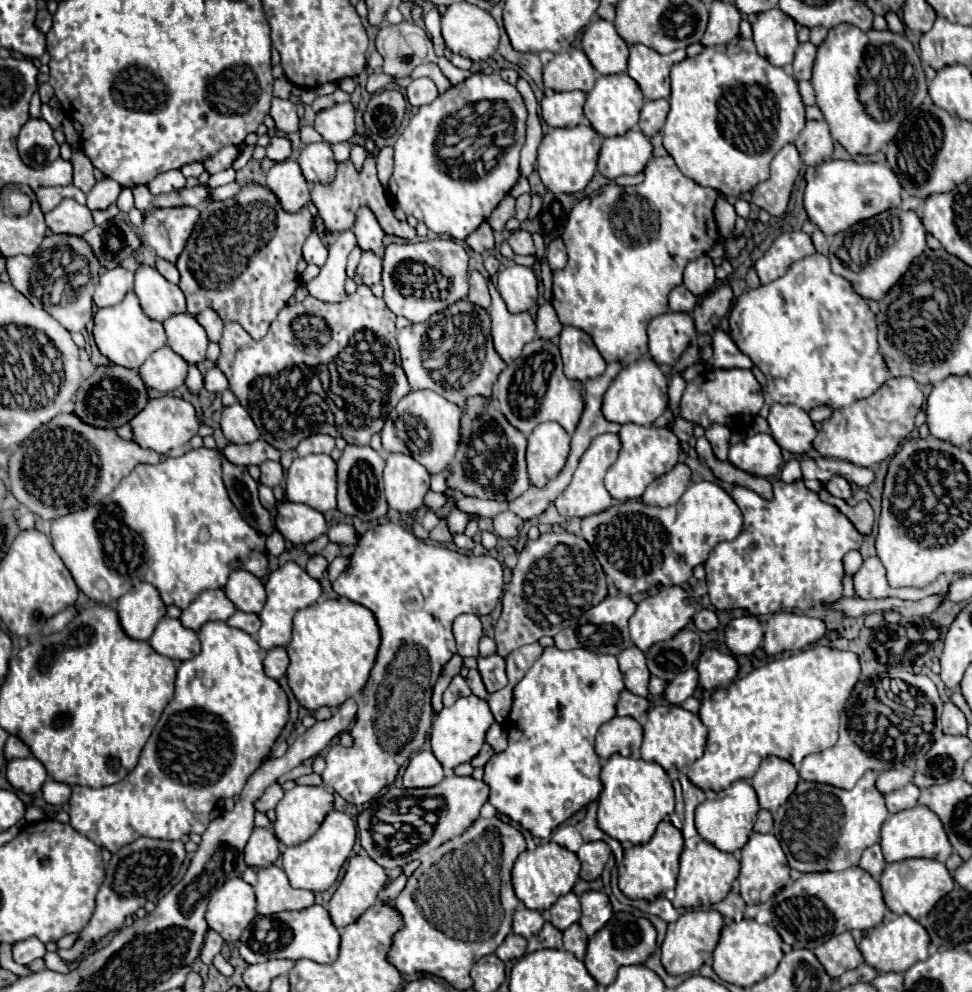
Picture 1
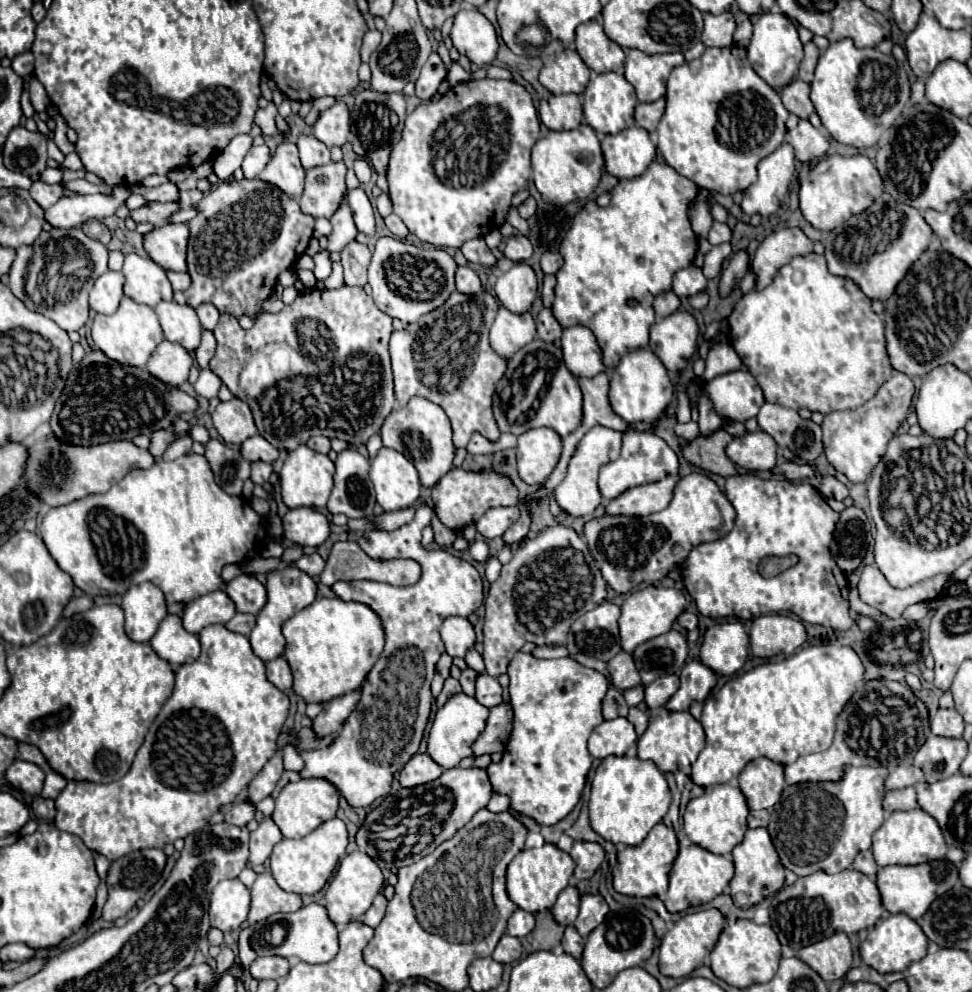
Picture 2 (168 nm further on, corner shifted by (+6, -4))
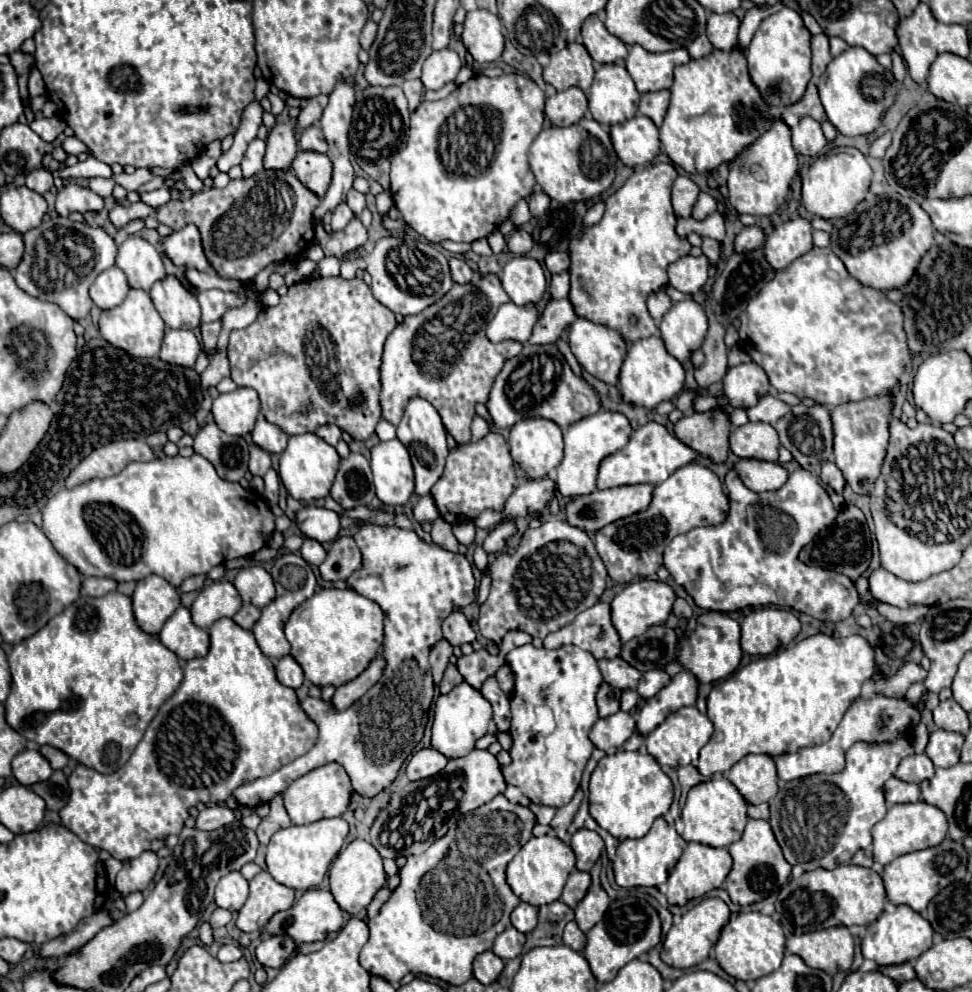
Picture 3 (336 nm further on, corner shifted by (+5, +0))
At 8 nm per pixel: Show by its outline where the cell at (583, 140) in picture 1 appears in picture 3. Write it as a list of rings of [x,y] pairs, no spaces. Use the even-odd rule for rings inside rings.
[[[584,118],[568,128],[550,126],[542,130],[528,152],[530,168],[540,188],[556,202],[580,202],[602,194],[614,180],[618,156],[612,148],[608,132],[592,118]]]

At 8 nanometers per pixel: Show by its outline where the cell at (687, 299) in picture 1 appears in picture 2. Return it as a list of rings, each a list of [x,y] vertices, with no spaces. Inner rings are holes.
[[[665,292],[665,294],[659,294],[655,300],[653,300],[653,310],[659,318],[665,318],[669,314],[673,314],[677,308],[681,306],[681,300],[673,294],[673,292]]]

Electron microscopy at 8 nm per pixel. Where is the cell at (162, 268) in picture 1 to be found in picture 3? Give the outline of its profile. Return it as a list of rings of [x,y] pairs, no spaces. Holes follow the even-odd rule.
[[[186,268],[184,276],[186,276],[186,282],[196,286],[198,290],[218,288],[218,290],[224,290],[224,292],[240,292],[240,294],[246,290],[246,286],[242,282],[224,280],[214,272],[200,272],[200,270],[194,270],[194,268]]]

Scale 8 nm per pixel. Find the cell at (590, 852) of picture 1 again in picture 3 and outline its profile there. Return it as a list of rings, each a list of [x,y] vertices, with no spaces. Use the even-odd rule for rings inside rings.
[[[576,830],[572,834],[570,846],[576,854],[576,868],[582,872],[588,872],[600,858],[604,850],[604,840],[592,830]]]

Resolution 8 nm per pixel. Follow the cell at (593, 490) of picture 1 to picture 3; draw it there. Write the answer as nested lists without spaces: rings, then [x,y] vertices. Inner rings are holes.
[[[600,410],[588,418],[582,418],[580,422],[568,426],[568,430],[564,432],[564,458],[560,462],[560,466],[556,468],[556,488],[560,490],[562,496],[566,498],[574,498],[574,496],[584,496],[590,492],[596,492],[596,474],[598,474],[598,466],[600,462],[622,450],[628,444],[628,438],[632,434],[632,428],[626,420],[626,416],[618,414],[618,412],[608,412],[608,410]]]

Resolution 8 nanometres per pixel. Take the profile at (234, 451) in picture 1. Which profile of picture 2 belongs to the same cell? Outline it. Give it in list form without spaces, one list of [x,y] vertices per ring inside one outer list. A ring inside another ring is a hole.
[[[255,434],[251,438],[247,438],[241,446],[241,454],[245,456],[245,460],[255,462],[255,460],[263,460],[263,462],[275,462],[279,458],[279,450],[275,446],[271,446],[263,436]]]

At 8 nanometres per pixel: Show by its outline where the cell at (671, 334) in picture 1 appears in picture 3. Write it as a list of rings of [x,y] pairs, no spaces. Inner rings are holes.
[[[692,298],[676,302],[660,322],[660,336],[670,356],[680,364],[686,364],[692,352],[700,350],[708,330],[708,320],[700,304]]]

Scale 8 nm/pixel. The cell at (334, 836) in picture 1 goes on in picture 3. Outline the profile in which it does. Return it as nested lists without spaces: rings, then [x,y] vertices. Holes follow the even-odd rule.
[[[324,818],[306,826],[282,828],[272,836],[270,844],[266,846],[268,872],[276,882],[288,888],[294,890],[314,888],[324,880],[332,860],[346,842],[346,836],[348,836],[348,822],[342,818]]]

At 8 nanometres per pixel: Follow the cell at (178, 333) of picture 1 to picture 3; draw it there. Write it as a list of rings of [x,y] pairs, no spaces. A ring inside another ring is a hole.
[[[166,276],[150,290],[150,298],[160,312],[164,324],[174,330],[196,330],[200,326],[198,300],[188,292],[186,284]]]

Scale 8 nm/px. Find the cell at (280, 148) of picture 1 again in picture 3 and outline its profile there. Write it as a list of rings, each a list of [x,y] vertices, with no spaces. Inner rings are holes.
[[[252,140],[244,158],[242,158],[242,172],[244,176],[254,176],[256,172],[264,170],[262,168],[262,160],[264,160],[264,152],[266,152],[266,142],[264,140]]]

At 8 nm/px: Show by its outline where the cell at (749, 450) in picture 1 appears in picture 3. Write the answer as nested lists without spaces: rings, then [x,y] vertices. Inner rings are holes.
[[[748,422],[730,432],[730,448],[738,458],[756,458],[756,460],[778,460],[780,440],[774,428],[766,422]]]

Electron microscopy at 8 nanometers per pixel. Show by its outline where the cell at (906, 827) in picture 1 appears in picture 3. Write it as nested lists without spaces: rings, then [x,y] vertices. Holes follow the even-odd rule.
[[[926,802],[894,804],[888,810],[888,814],[872,828],[874,860],[880,864],[888,864],[890,860],[904,856],[906,852],[918,852],[922,848],[932,848],[934,844],[940,844],[946,838],[946,834],[948,834],[946,816],[936,806],[930,806]]]

